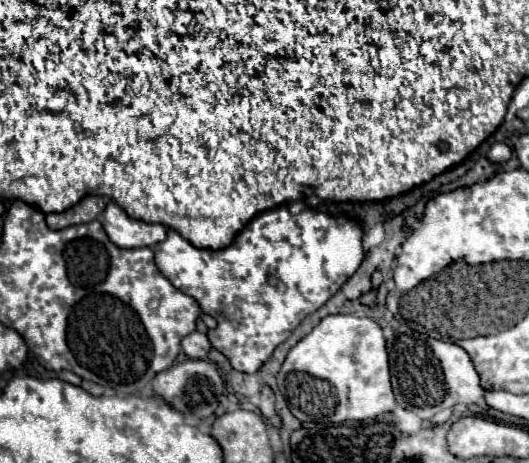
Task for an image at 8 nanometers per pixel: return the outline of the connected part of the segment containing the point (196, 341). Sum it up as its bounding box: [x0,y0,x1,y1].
[181,331,211,359]

